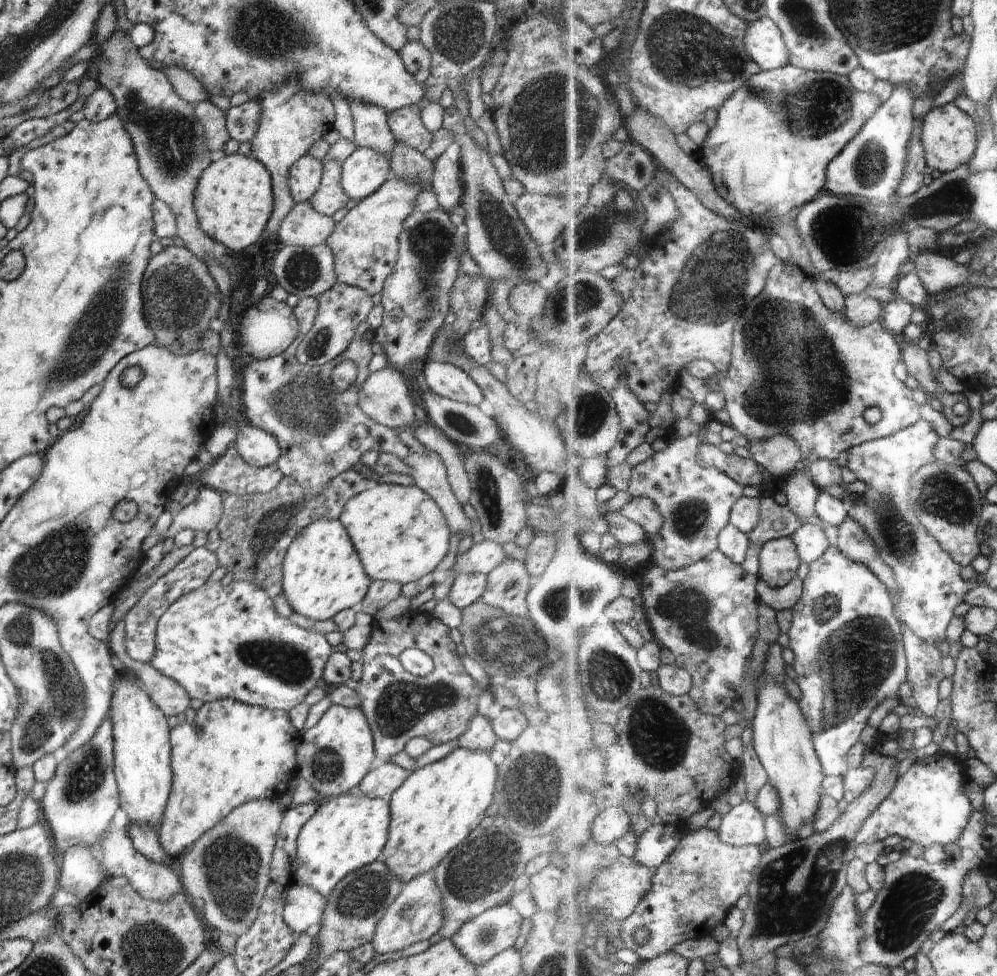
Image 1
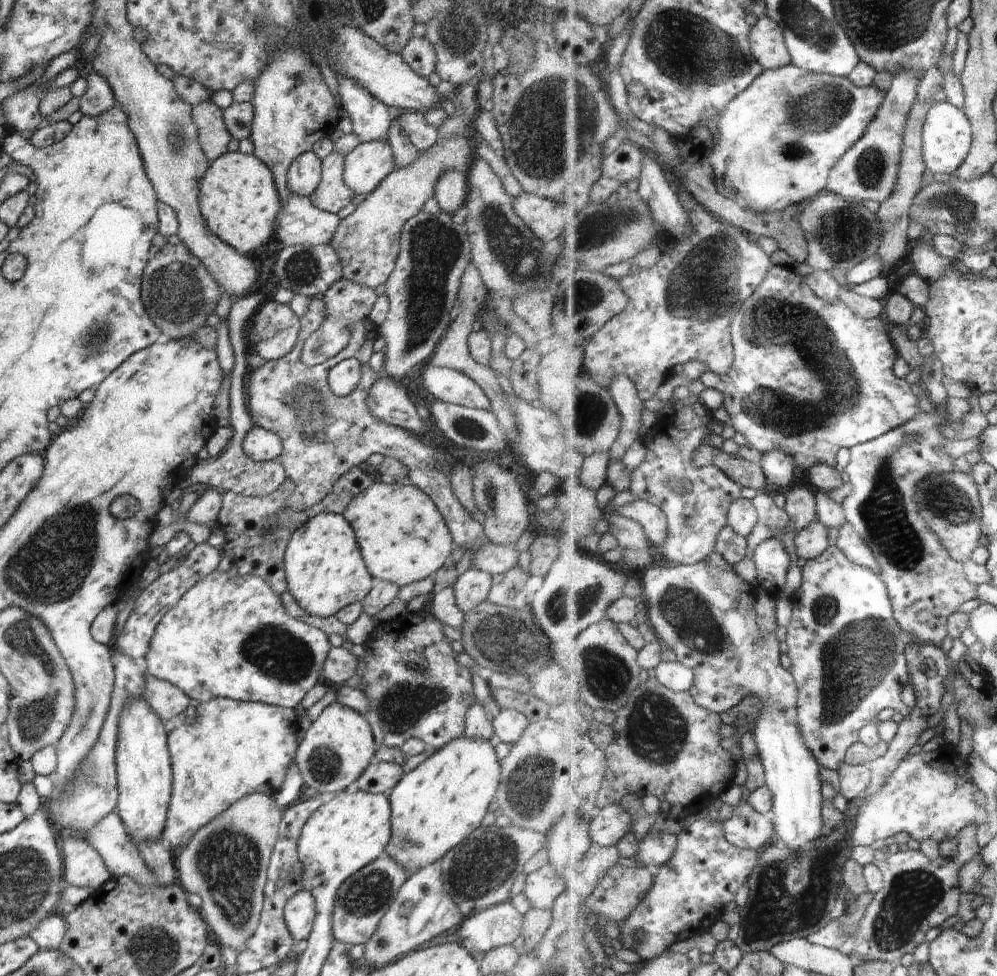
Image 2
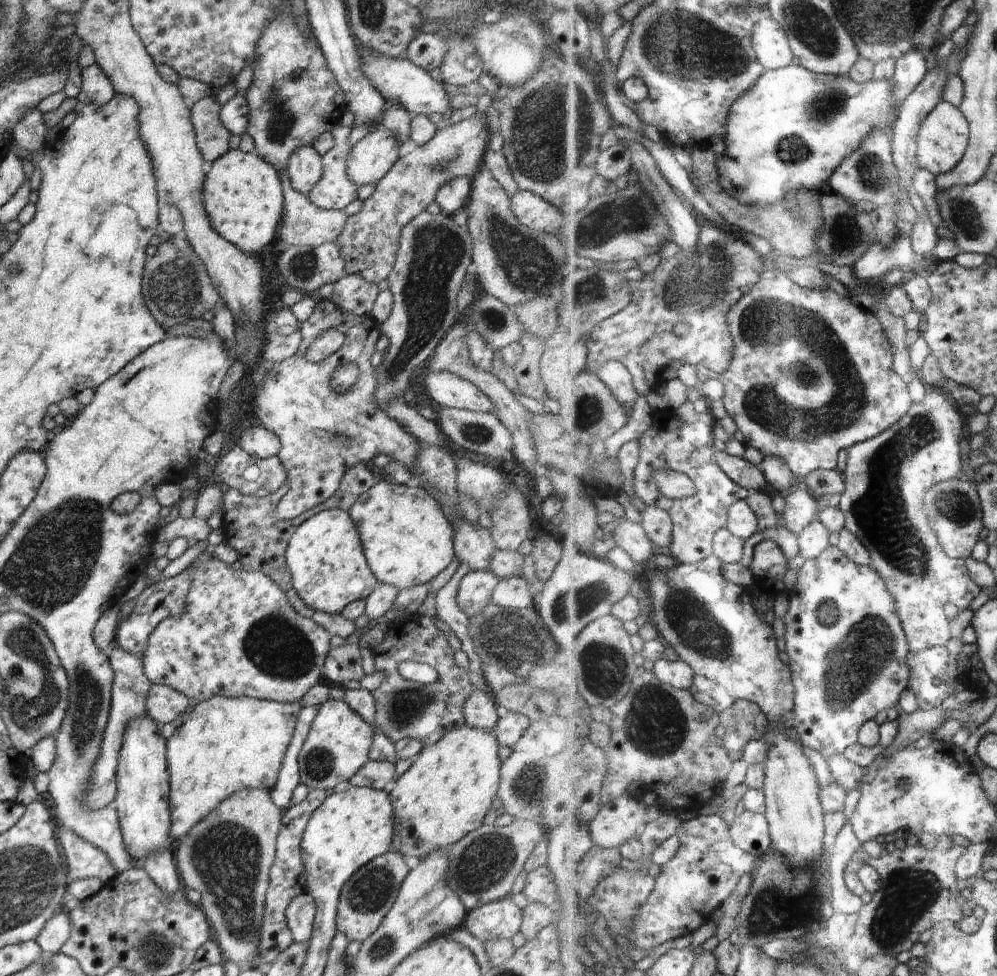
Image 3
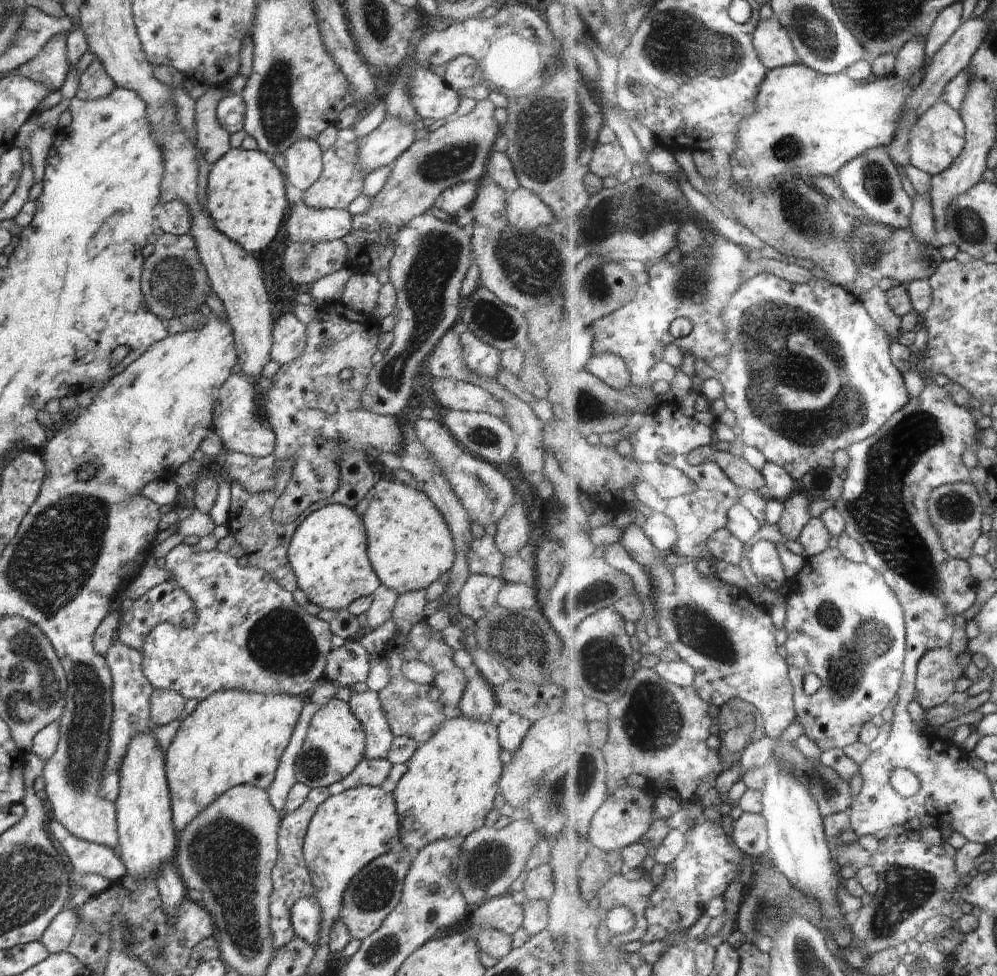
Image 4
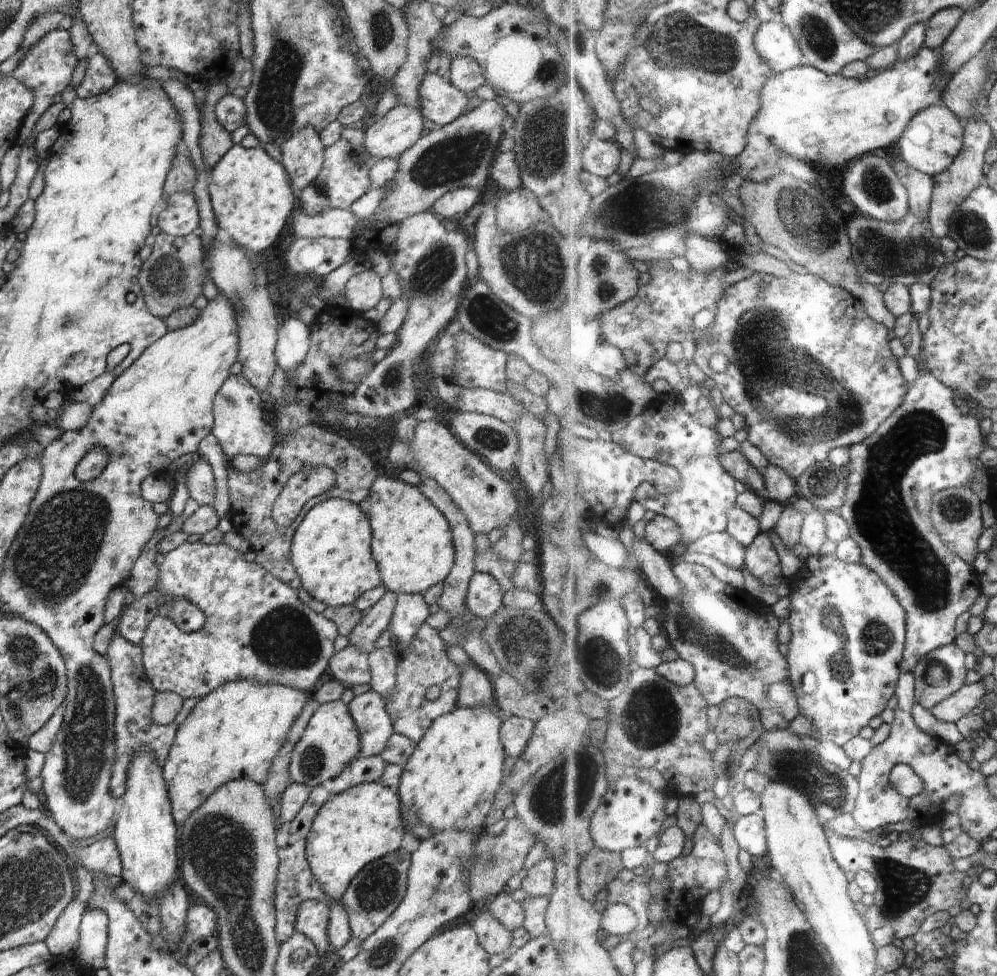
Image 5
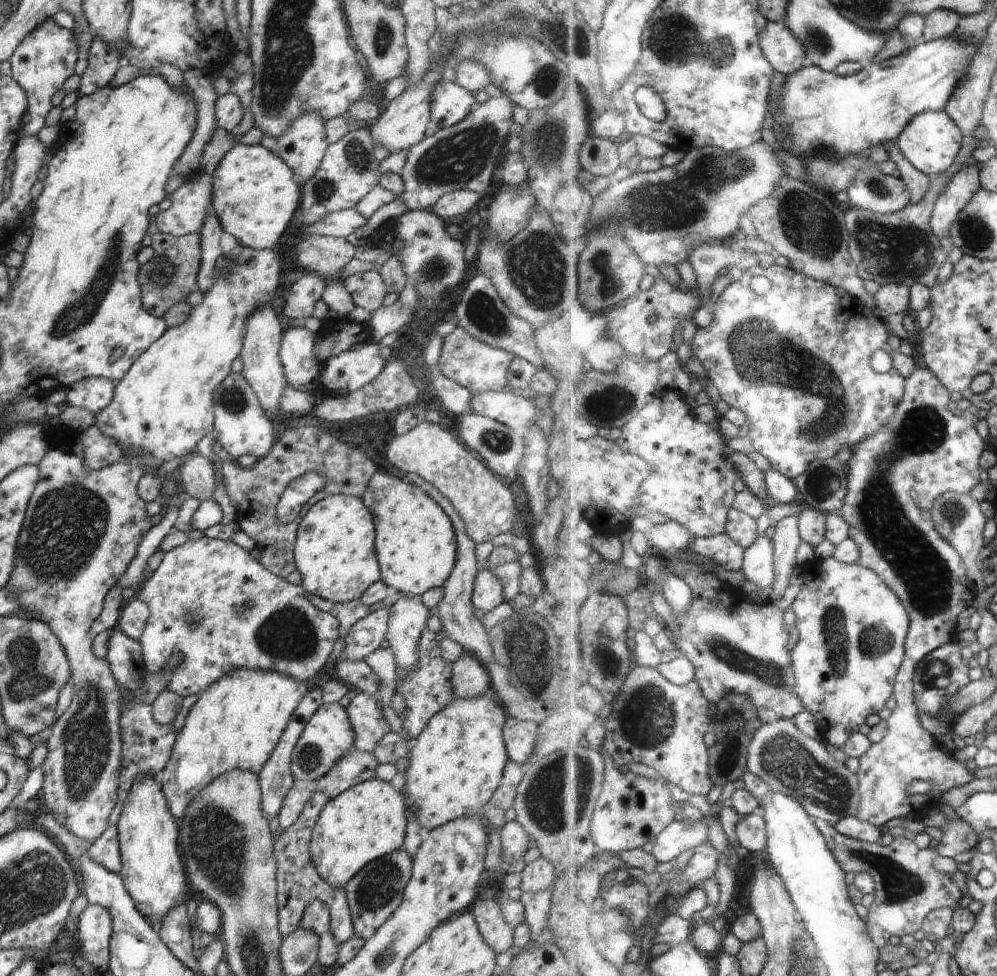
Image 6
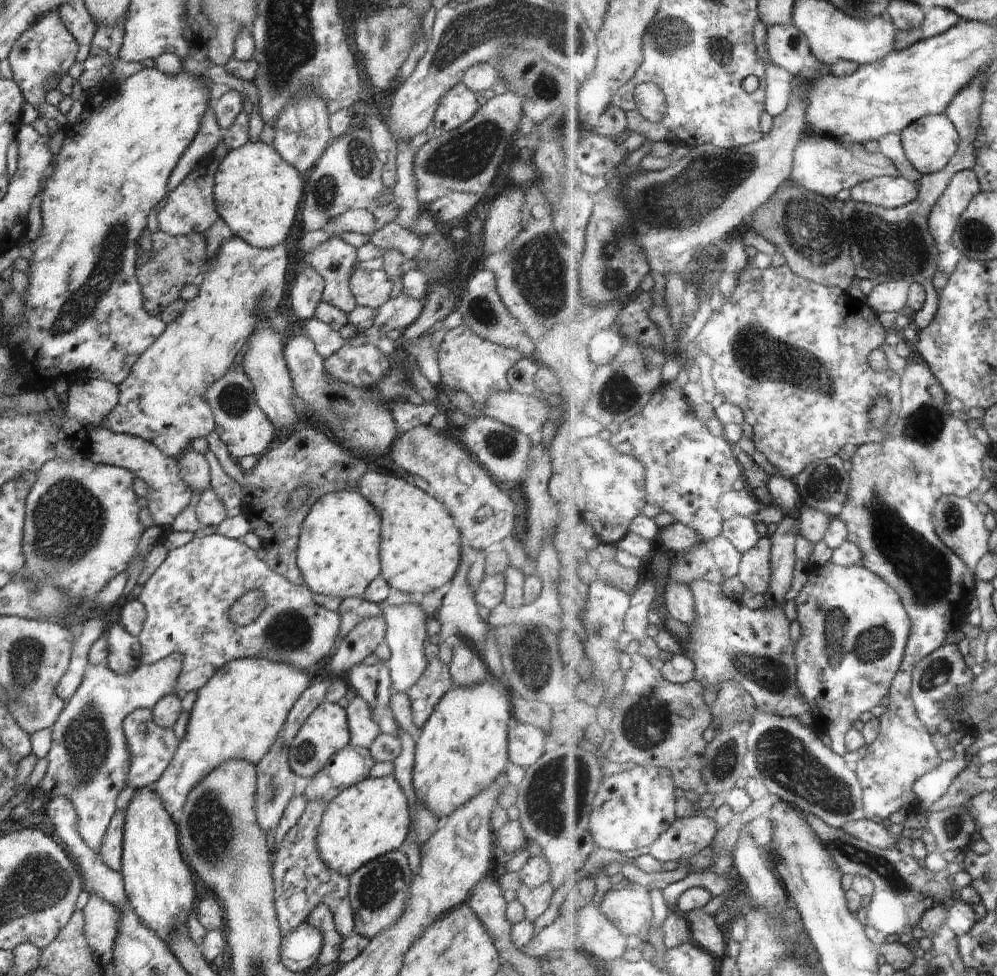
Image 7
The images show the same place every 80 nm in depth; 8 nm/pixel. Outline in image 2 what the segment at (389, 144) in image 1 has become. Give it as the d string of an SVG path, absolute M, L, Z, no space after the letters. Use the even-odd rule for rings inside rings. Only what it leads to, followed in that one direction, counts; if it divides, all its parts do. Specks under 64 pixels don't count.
M343 71L336 73L342 107L348 112L353 133L361 143L386 141L393 111L383 102L371 96L359 83Z

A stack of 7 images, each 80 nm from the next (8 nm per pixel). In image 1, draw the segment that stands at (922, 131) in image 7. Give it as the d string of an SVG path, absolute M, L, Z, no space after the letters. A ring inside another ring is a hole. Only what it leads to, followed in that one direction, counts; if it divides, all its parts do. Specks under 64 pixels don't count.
M955 102L931 110L923 122L922 140L927 150L930 170L949 173L970 165L979 145L979 124L973 115L962 110Z

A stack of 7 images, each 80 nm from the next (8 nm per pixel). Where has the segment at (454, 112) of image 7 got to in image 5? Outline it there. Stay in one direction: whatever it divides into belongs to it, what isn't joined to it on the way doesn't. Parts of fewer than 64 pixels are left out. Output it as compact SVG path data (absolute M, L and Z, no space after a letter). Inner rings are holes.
M427 72L419 86L422 117L447 125L463 114L470 95L458 90L445 76Z

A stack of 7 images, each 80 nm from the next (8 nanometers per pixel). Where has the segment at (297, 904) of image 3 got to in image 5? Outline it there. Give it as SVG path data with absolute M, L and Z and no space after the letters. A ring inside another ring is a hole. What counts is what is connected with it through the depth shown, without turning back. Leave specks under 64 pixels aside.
M316 899L301 902L296 913L295 927L297 932L311 939L320 951L321 959L331 952L327 937L329 914L328 904Z

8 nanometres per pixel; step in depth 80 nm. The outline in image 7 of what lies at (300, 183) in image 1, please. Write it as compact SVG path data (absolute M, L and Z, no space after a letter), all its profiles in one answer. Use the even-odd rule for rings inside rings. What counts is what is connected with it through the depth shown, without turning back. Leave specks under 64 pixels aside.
M301 89L287 108L280 113L279 120L276 121L273 148L290 166L304 176L318 162L332 140L329 116L323 99Z

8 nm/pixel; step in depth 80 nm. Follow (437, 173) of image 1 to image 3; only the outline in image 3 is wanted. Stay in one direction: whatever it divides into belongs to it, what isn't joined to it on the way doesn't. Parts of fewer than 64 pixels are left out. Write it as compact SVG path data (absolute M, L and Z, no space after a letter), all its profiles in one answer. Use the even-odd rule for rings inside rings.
M456 177L438 189L435 201L438 202L443 214L454 216L468 205L470 191L470 179Z

